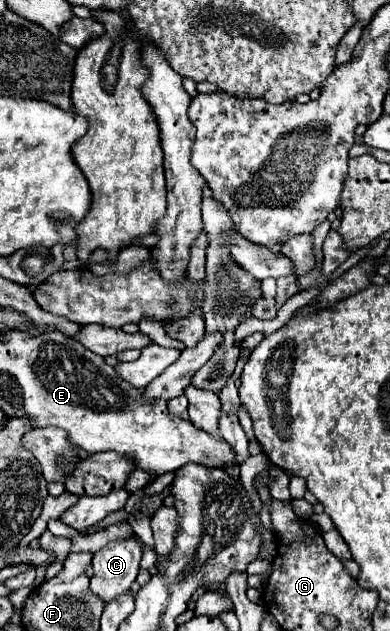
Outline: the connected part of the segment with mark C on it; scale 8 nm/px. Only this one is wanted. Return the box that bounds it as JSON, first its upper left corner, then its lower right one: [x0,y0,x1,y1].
[91,535,141,603]

